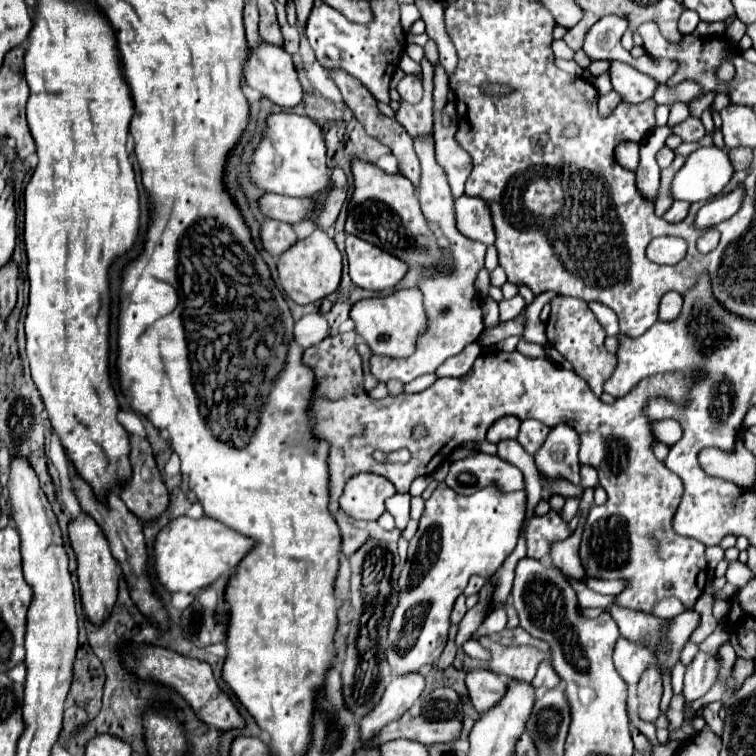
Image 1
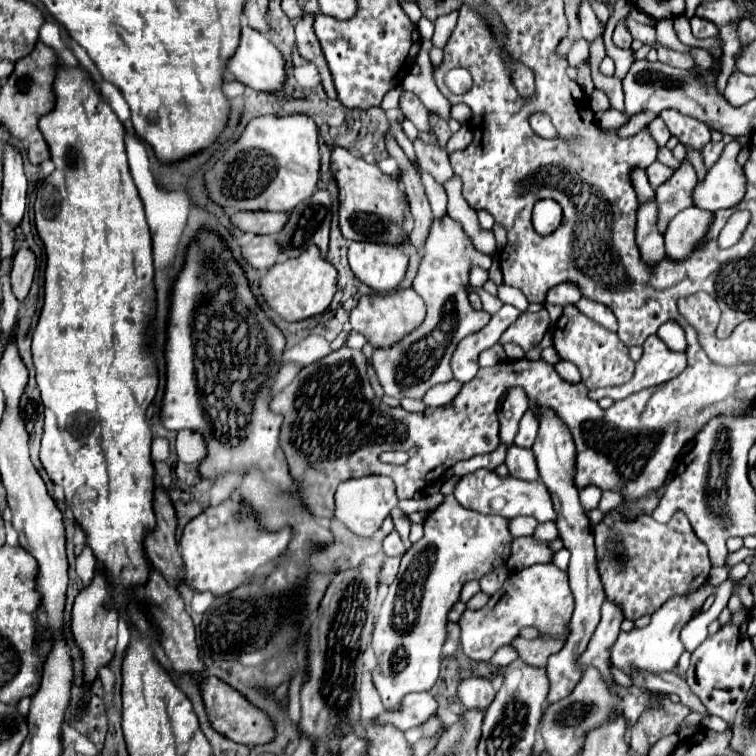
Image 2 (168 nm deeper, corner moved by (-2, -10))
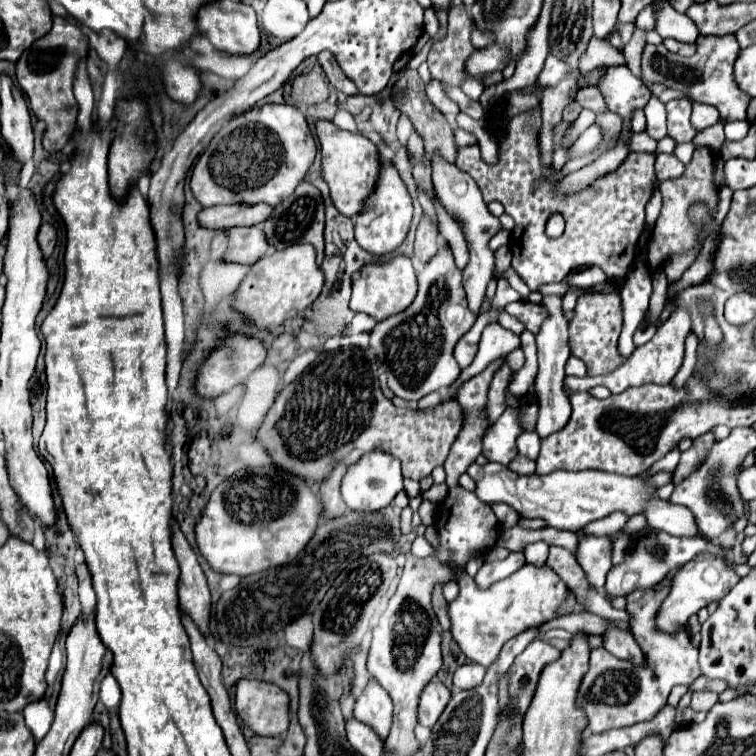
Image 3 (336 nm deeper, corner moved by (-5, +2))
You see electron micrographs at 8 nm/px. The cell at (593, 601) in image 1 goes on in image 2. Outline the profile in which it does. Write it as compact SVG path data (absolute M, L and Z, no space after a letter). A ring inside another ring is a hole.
M536 564L522 572L510 574L502 586L502 592L498 592L496 598L490 600L484 608L464 612L464 616L460 618L460 646L472 660L484 662L498 648L510 644L524 626L536 626L544 634L564 632L572 610L574 596L568 586L566 570L554 568L554 564Z

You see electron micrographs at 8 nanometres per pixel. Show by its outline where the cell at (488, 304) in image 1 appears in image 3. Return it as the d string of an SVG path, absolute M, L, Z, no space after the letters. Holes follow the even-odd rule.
M436 194L433 205L439 222L440 234L451 247L456 266L463 270L469 261L468 246L463 233L459 225L447 214Z

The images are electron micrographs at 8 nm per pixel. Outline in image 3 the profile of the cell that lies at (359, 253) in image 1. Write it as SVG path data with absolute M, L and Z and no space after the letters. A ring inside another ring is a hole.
M383 156L379 160L381 160L381 170L379 170L375 190L369 194L369 198L363 204L363 210L355 218L355 240L359 242L361 248L369 250L371 254L383 256L393 252L405 240L413 218L413 204L405 188L405 182L401 180L399 170L393 166L393 162L385 160Z

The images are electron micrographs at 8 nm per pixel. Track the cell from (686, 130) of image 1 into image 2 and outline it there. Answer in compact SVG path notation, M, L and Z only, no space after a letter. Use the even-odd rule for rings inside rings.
M708 142L700 152L702 152L702 158L704 158L704 164L706 166L712 166L718 158L720 158L720 152L724 148L724 142Z

